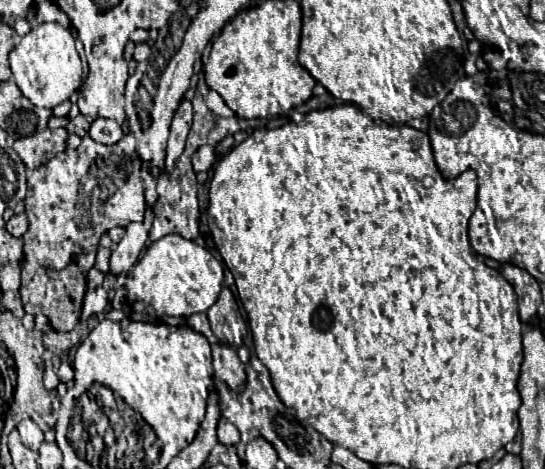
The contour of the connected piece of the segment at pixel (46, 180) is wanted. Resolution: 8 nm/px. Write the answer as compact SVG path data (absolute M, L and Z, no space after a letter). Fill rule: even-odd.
M130 134L110 146L84 136L78 148L66 148L66 152L30 170L24 198L28 230L22 238L36 262L48 270L60 270L80 254L96 252L98 240L108 228L142 222L146 202L140 168L136 140Z

